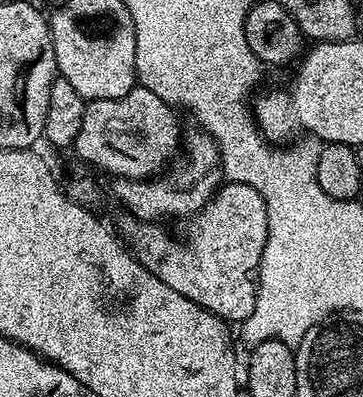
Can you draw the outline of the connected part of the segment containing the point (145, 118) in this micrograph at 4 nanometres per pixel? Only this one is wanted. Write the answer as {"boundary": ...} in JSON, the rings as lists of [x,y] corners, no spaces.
{"boundary":[[[139,84],[126,92],[126,96],[88,102],[84,107],[82,128],[76,137],[74,153],[84,162],[93,162],[98,169],[116,174],[117,179],[147,180],[159,175],[181,149],[182,129],[176,114],[177,111],[167,102]]]}

